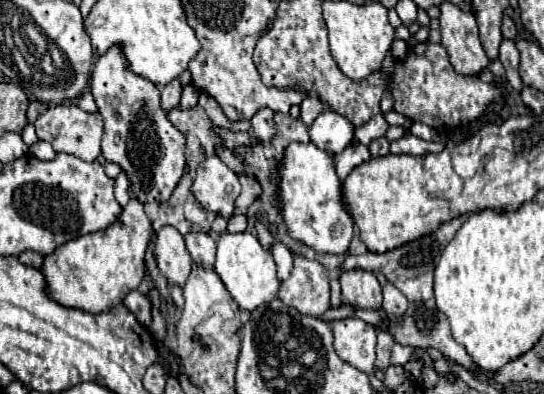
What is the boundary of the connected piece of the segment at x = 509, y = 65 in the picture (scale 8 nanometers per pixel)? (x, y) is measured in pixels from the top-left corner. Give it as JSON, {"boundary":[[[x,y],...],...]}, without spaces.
{"boundary":[[[504,39],[502,45],[500,45],[500,57],[498,57],[504,65],[504,71],[506,71],[506,79],[508,83],[520,93],[520,89],[524,87],[520,75],[518,75],[518,63],[520,63],[520,53],[516,49],[516,43],[510,41],[510,39]]]}

